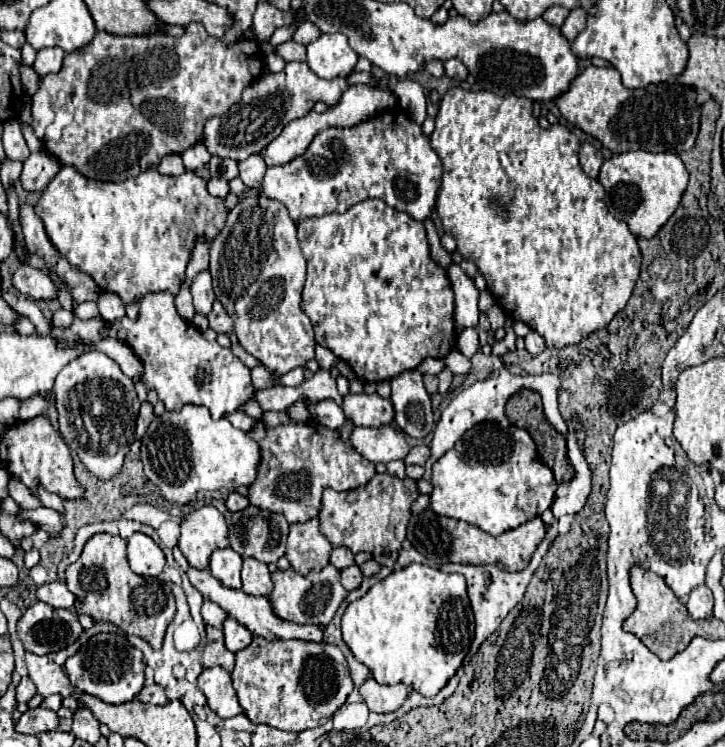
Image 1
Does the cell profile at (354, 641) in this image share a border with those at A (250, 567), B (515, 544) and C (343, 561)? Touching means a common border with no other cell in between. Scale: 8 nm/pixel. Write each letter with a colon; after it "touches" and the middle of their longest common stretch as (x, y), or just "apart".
A: apart
B: touches (433, 565)
C: apart

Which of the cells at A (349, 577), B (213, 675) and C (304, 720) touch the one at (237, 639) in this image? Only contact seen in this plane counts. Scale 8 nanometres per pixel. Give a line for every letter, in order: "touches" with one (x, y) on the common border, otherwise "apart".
A: apart
B: apart
C: touches (247, 645)

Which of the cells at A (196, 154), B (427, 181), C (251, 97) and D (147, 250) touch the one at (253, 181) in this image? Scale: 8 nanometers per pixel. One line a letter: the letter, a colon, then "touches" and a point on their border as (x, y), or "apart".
A: apart
B: touches (263, 178)
C: touches (249, 156)
D: apart

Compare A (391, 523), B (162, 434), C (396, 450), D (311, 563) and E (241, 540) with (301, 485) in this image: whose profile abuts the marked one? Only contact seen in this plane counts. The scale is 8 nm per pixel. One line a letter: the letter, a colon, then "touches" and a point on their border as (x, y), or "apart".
A: touches (341, 491)
B: touches (259, 458)
C: touches (358, 451)
D: touches (303, 521)
E: touches (271, 511)

